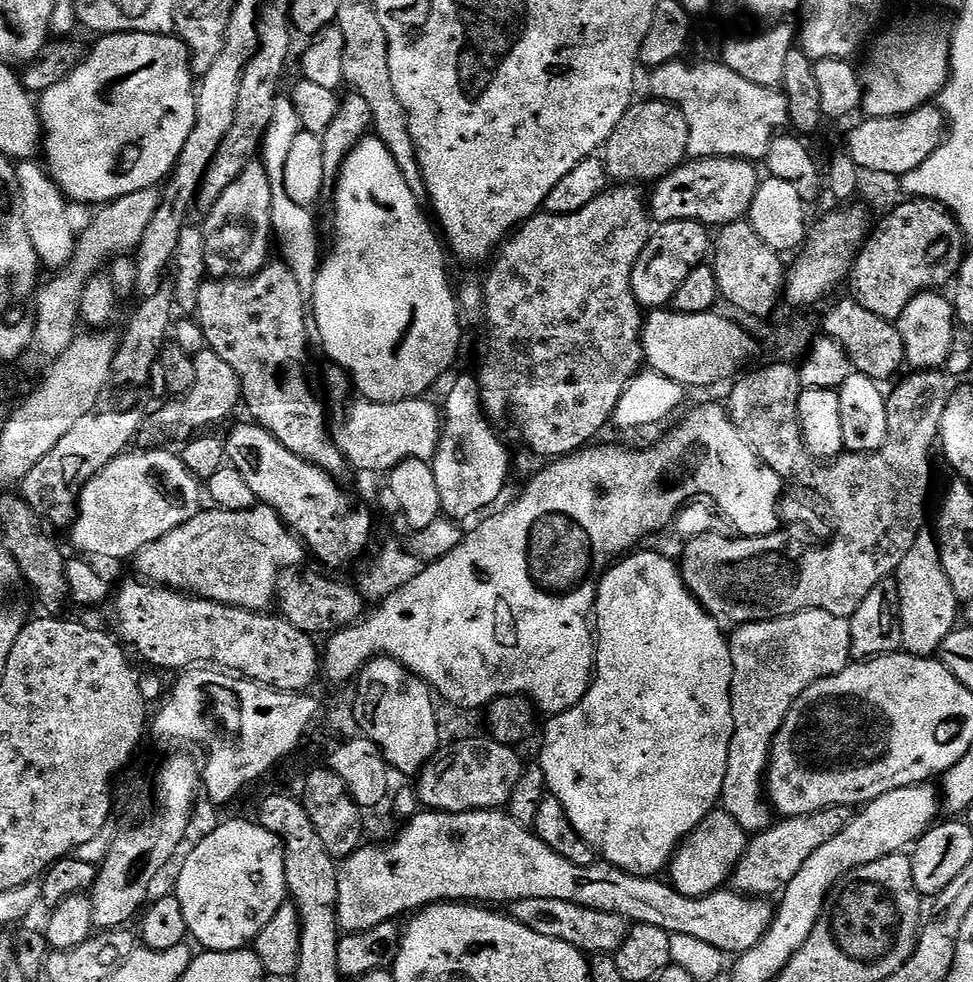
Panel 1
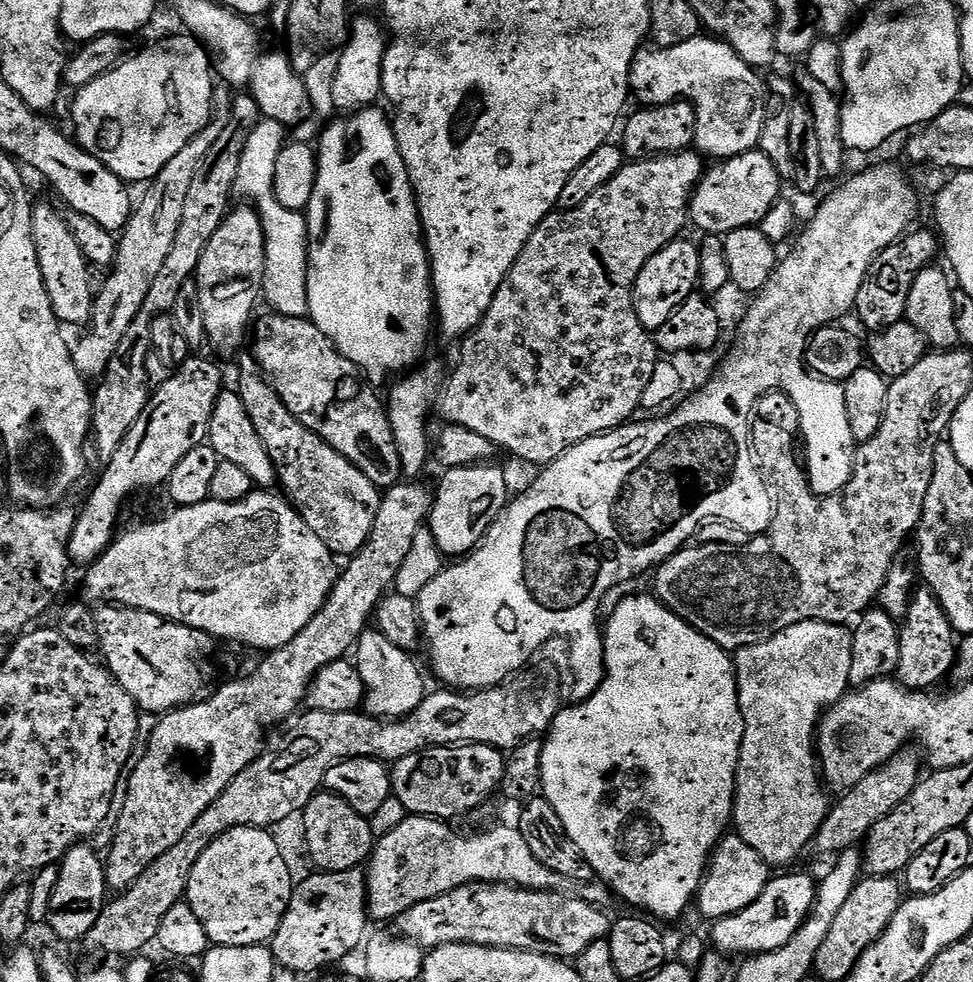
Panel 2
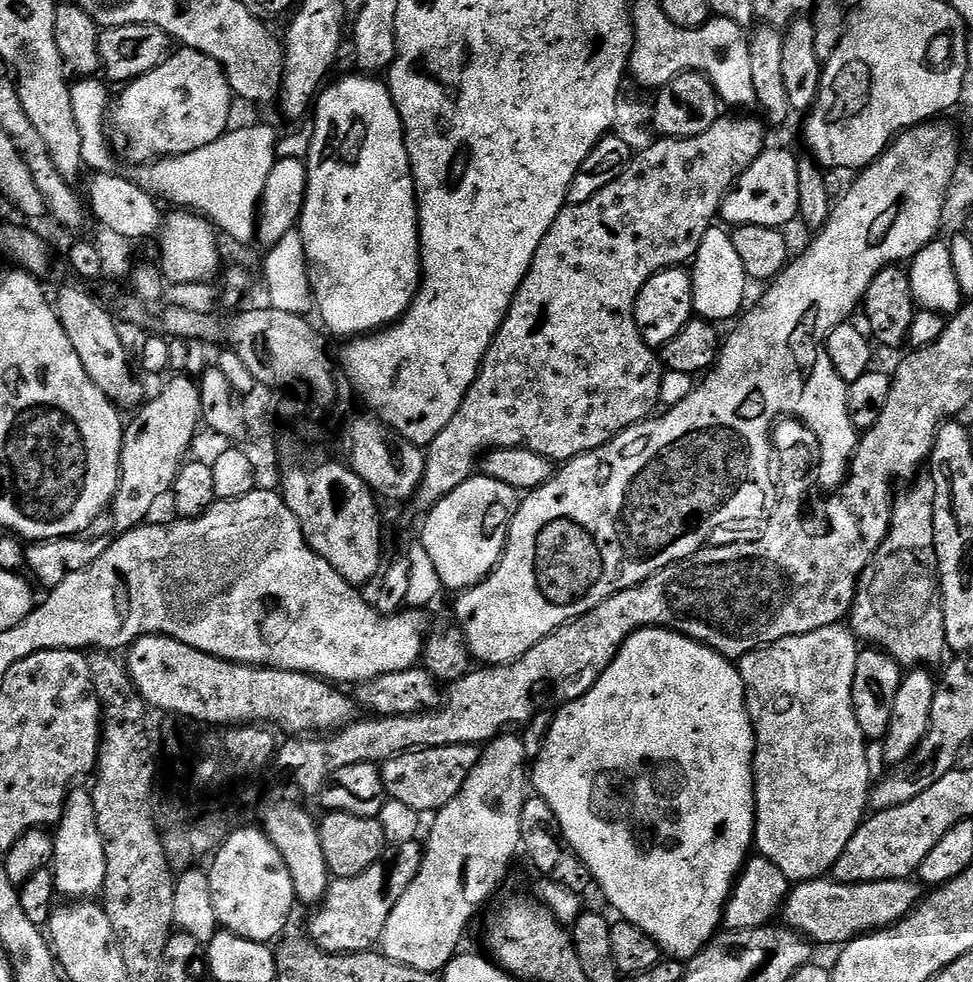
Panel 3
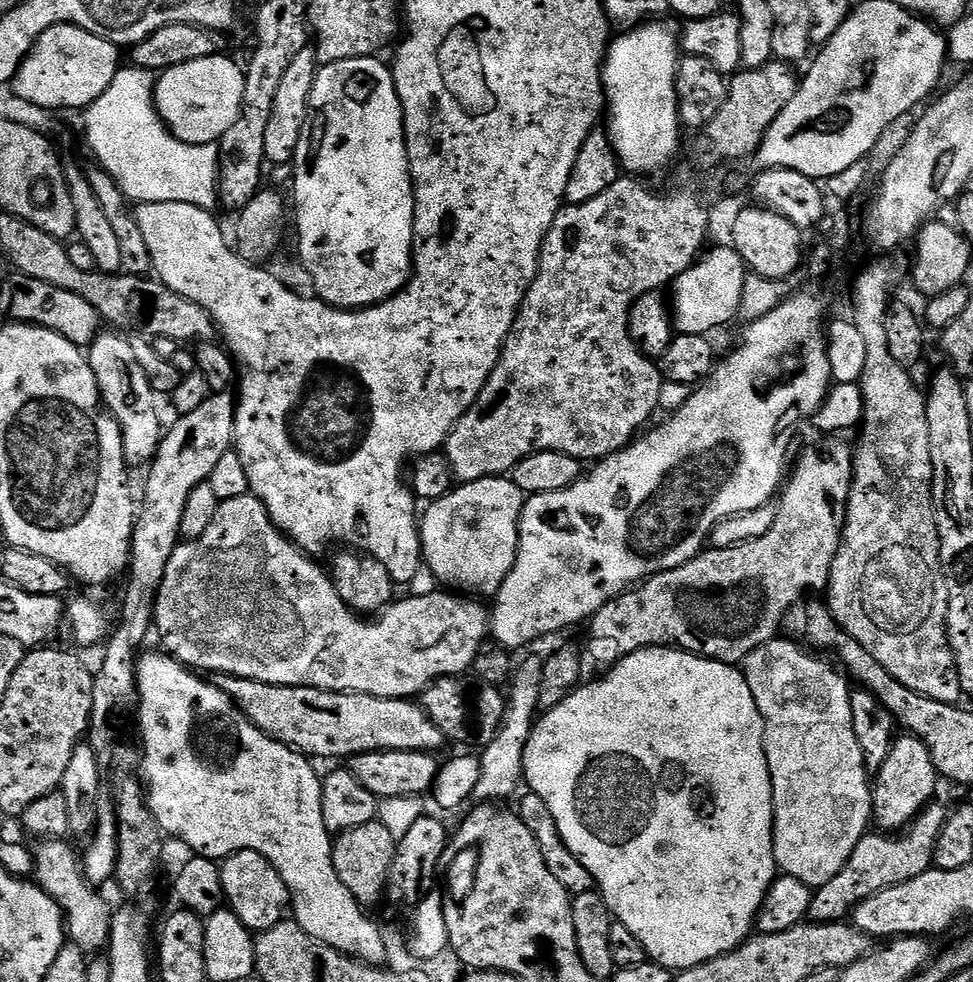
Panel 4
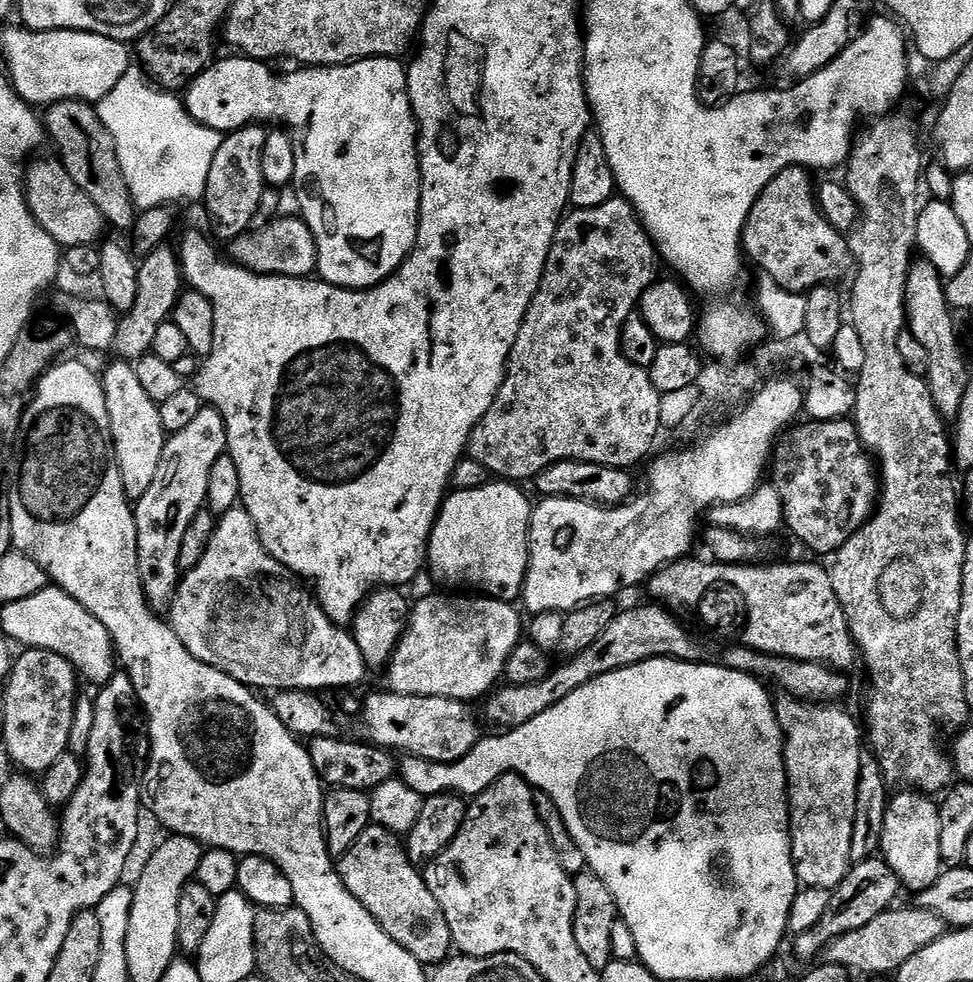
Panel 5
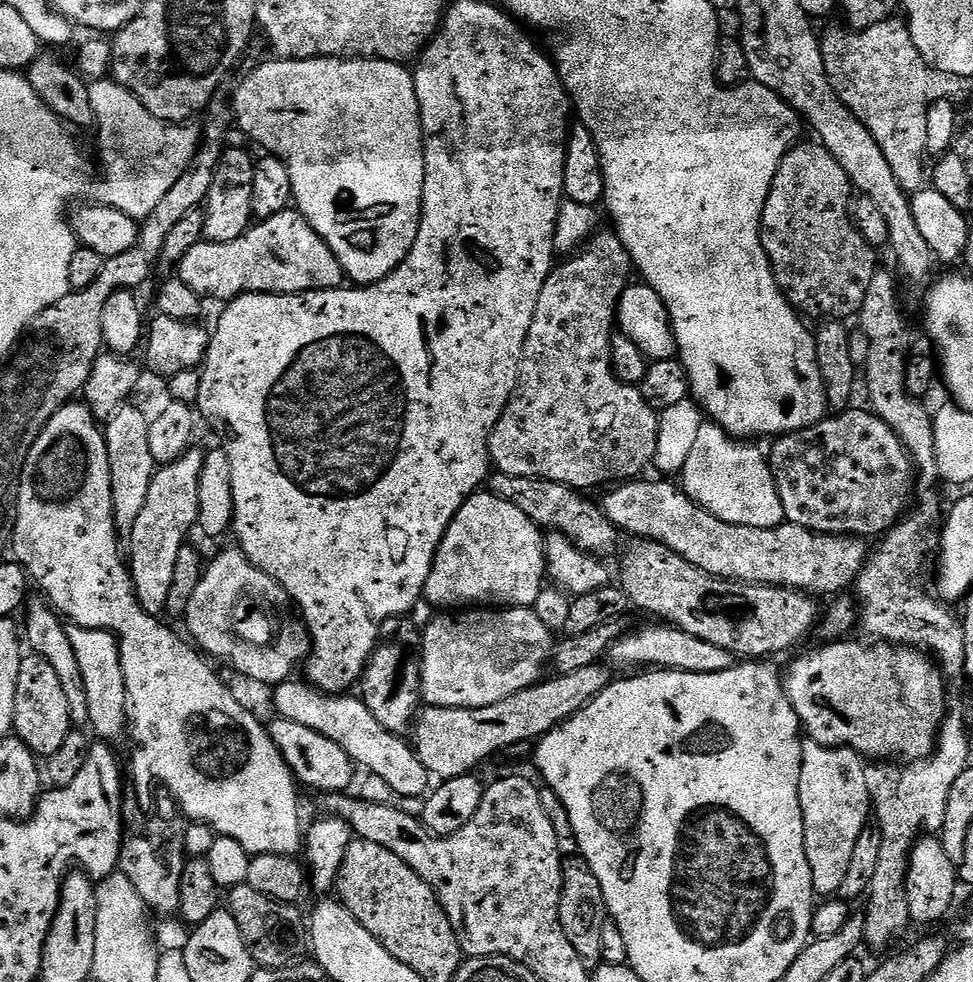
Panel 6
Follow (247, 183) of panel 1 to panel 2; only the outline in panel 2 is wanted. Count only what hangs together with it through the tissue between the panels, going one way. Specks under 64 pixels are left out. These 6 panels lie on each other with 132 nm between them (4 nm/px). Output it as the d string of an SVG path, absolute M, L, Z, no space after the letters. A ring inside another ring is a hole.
M233 207L222 222L222 226L218 226L218 230L214 230L214 238L210 238L210 242L206 242L206 250L202 250L202 258L198 262L194 277L207 339L211 343L213 340L224 352L234 351L239 346L244 331L247 328L249 331L250 325L253 323L252 311L256 308L256 299L259 301L262 296L264 267L268 261L264 249L264 231L260 216L256 213L255 207L244 207L248 208Z

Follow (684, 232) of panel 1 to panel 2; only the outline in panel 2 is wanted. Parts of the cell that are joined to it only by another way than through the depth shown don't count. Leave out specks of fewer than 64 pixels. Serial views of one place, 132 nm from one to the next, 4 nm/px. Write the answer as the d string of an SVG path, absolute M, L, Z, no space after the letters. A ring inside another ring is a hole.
M677 238L671 240L638 274L638 278L632 287L632 305L634 314L638 314L638 322L649 334L655 334L658 326L662 326L670 319L670 314L686 302L697 291L700 283L700 250L697 241Z

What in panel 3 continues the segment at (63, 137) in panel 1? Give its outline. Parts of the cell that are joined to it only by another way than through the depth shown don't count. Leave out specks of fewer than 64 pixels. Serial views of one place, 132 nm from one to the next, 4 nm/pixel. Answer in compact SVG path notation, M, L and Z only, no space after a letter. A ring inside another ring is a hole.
M192 48L179 51L150 74L129 80L123 85L124 93L111 105L111 147L137 164L202 150L229 131L234 93L223 68L214 58Z

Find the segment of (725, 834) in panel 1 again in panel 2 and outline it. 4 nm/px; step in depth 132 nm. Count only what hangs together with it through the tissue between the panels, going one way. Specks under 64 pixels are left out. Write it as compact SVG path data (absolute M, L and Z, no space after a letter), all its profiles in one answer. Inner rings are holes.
M735 834L725 835L716 845L708 862L708 871L704 873L704 880L700 884L700 891L694 897L695 907L700 907L702 915L708 922L715 922L744 910L766 890L770 879L770 866L760 857L754 846L746 846L742 838Z

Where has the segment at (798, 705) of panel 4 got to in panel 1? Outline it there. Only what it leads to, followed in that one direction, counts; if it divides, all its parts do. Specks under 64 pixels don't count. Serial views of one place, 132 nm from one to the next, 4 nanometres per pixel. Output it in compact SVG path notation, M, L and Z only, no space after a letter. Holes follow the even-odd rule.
M811 608L808 612L799 612L793 616L783 616L782 618L774 618L773 620L754 622L753 624L743 624L743 626L735 629L731 633L728 641L728 649L730 650L730 658L732 659L732 713L734 714L734 734L730 738L730 754L726 758L726 778L722 782L720 804L722 805L723 811L728 812L730 818L734 818L734 822L738 822L738 826L742 826L744 832L755 834L764 831L774 820L773 809L766 799L766 773L768 771L768 755L772 752L772 739L780 732L780 727L790 710L792 701L798 699L814 682L818 682L827 676L838 674L843 668L848 667L850 661L853 659L851 654L851 626L849 621L843 616L826 614L826 610Z

